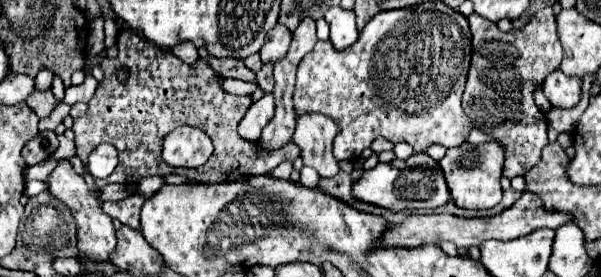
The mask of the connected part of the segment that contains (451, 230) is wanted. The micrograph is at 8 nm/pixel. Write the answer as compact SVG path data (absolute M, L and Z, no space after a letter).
M524 191L522 197L506 211L494 215L494 217L480 217L480 219L464 219L464 217L454 217L448 213L432 213L432 215L410 215L402 223L394 225L392 229L386 229L380 247L404 247L404 249L414 249L414 247L424 247L424 245L438 245L440 241L452 241L456 247L470 249L474 245L480 245L482 241L488 239L498 239L498 241L512 241L516 237L522 237L526 233L532 233L542 227L556 229L564 223L572 221L566 213L544 213L540 209L540 197L536 197L532 191Z

